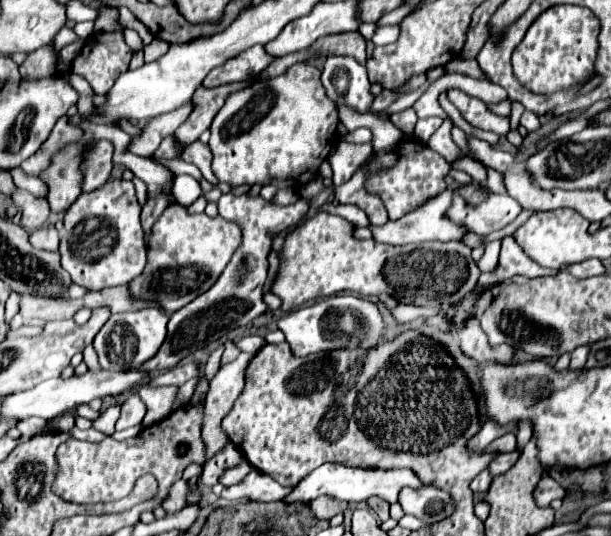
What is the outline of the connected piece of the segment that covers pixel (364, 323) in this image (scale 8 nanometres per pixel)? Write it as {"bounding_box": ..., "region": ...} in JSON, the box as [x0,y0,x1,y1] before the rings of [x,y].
{"bounding_box":[278,294,384,356],"region":[[[340,294],[318,300],[312,306],[302,306],[300,310],[286,312],[278,320],[278,330],[284,332],[294,356],[308,356],[314,352],[336,348],[372,348],[382,340],[384,324],[378,308],[372,302],[350,294]]]}

